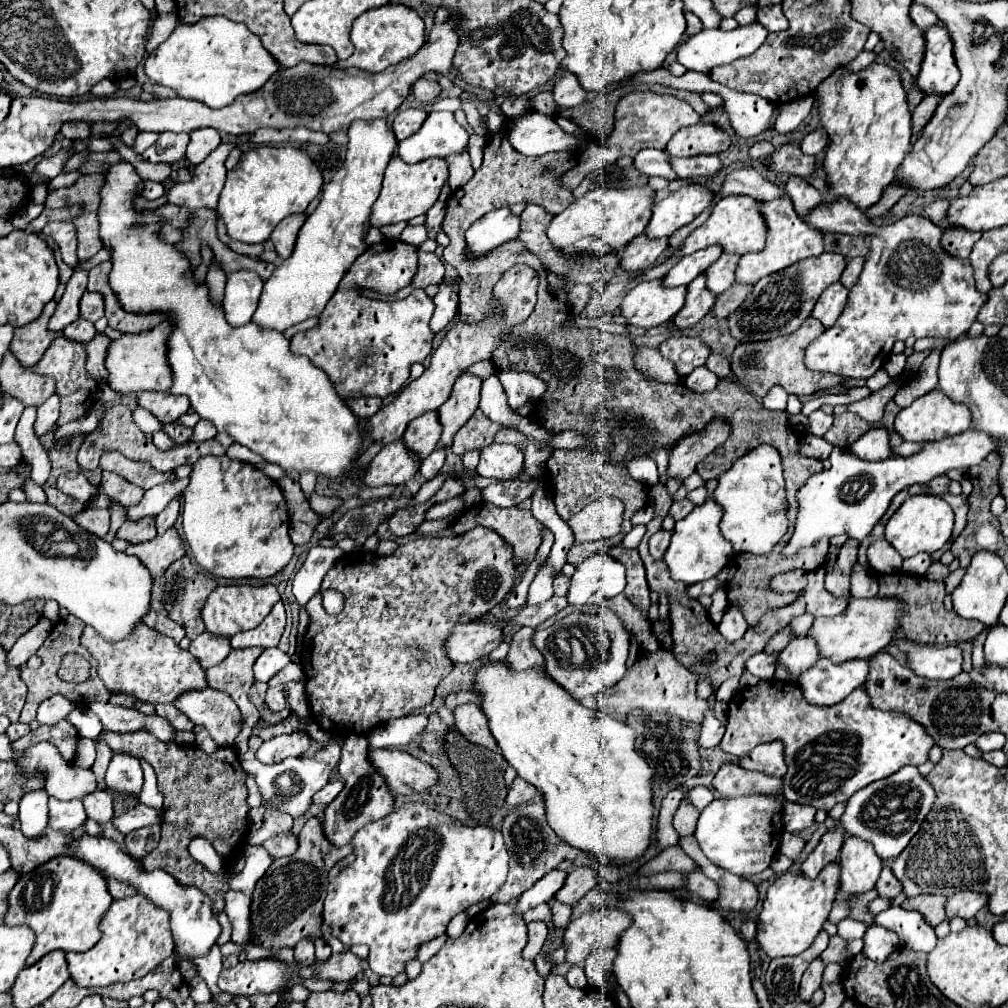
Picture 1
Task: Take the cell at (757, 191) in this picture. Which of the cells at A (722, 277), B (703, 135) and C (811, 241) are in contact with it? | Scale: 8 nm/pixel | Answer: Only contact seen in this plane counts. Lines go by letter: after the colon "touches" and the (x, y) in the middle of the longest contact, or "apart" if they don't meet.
A: apart
B: apart
C: touches (774, 198)

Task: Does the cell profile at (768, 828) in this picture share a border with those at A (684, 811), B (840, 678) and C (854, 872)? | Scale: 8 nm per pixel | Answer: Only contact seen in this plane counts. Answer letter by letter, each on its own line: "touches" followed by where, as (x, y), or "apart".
A: touches (696, 823)
B: apart
C: apart

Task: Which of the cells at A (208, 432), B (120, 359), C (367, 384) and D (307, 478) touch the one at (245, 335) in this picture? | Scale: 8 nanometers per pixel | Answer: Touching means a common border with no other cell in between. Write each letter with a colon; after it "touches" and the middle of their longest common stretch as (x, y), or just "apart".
A: touches (211, 422)
B: touches (168, 352)
C: touches (319, 368)
D: touches (312, 471)

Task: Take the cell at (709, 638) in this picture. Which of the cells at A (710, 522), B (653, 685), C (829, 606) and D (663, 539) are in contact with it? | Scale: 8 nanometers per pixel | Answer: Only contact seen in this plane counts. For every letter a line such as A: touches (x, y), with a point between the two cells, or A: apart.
A: touches (670, 576)
B: touches (681, 664)
C: touches (805, 602)
D: touches (648, 547)

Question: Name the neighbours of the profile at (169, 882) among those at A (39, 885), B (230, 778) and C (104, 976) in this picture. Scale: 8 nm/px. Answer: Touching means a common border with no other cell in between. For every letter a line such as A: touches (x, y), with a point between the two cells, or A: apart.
A: touches (89, 864)
B: touches (182, 883)
C: touches (165, 912)

